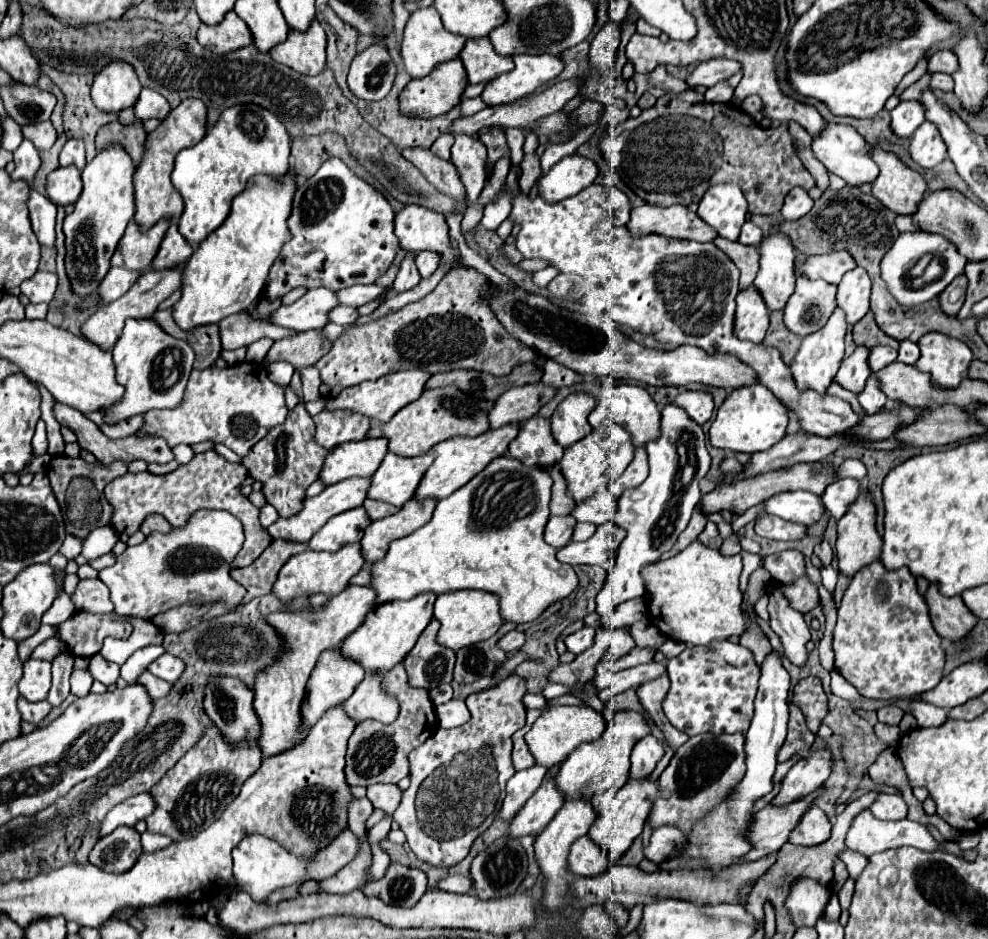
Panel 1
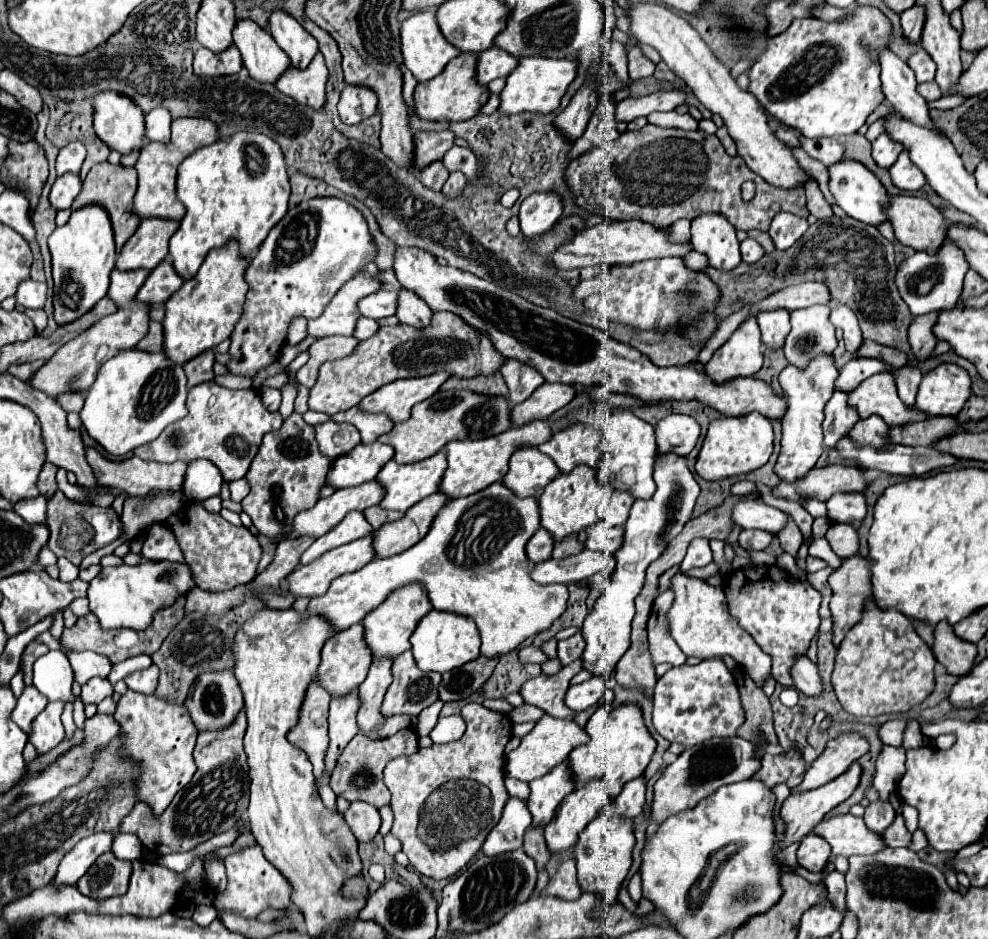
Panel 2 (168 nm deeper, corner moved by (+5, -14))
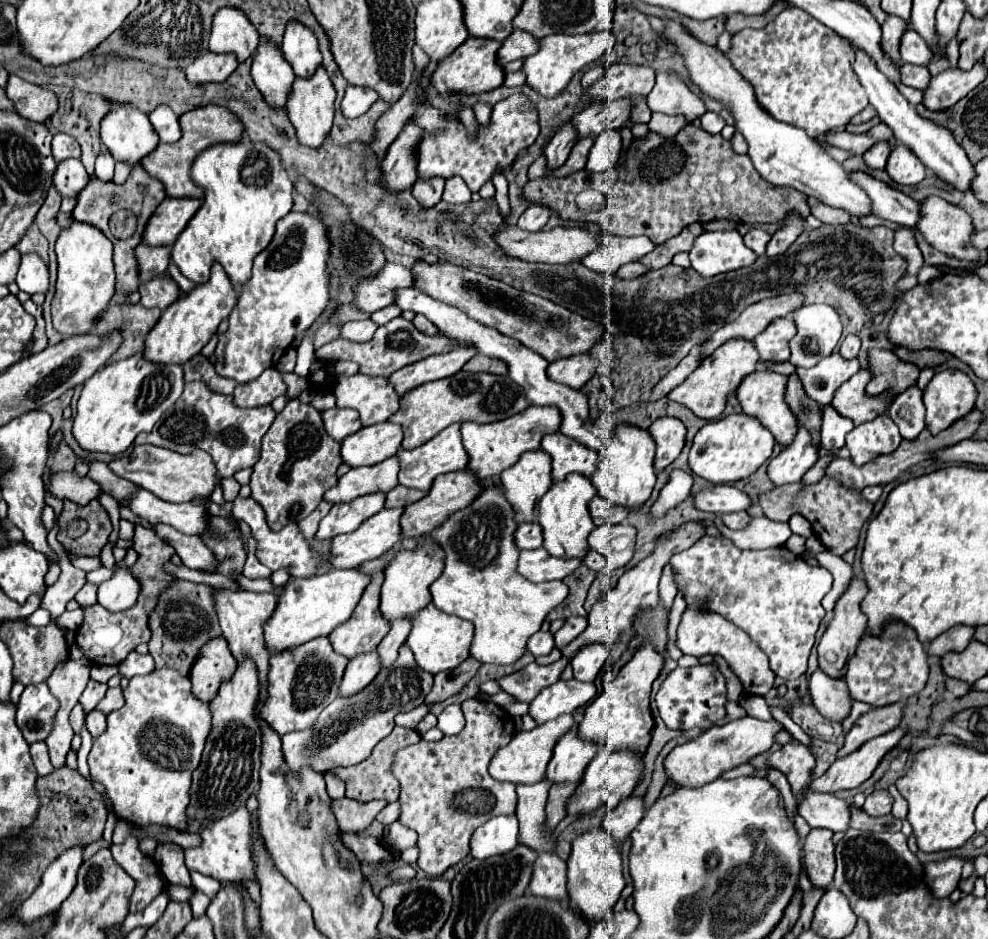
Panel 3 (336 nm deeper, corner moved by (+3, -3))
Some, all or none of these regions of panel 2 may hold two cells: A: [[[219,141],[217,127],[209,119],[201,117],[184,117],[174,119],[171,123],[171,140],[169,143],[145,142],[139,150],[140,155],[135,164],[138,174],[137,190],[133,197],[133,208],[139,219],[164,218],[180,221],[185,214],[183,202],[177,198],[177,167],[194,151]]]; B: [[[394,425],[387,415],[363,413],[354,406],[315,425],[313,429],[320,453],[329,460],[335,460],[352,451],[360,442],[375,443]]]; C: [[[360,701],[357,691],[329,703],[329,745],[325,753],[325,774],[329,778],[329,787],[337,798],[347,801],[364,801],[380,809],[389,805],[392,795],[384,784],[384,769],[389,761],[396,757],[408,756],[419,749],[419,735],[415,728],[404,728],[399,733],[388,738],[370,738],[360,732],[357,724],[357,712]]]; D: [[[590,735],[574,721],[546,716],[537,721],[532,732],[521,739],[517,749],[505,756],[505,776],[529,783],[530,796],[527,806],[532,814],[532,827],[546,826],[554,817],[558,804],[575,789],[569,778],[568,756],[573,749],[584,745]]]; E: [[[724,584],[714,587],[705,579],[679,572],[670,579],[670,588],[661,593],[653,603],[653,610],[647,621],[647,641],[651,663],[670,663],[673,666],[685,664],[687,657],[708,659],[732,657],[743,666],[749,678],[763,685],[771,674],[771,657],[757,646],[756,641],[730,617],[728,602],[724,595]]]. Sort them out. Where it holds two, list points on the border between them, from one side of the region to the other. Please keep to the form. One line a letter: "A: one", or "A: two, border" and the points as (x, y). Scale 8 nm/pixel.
A: one
B: two, border (331, 419), (337, 422), (350, 422), (353, 424), (359, 433), (361, 441)
C: two, border (359, 732), (345, 745), (337, 757), (334, 768), (327, 775)
D: two, border (566, 762), (560, 762), (547, 773), (533, 779), (529, 783)
E: two, border (670, 588), (672, 601), (665, 613), (666, 624), (669, 635), (686, 657)

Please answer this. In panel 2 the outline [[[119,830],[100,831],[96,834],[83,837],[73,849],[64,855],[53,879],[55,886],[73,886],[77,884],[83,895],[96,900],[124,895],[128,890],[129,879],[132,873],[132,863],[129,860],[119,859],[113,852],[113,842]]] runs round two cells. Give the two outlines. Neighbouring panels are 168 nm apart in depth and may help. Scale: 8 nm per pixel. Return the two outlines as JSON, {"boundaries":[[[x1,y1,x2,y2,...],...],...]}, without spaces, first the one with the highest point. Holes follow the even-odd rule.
{"boundaries":[[[119,830,100,831,96,834,83,837,73,849,64,855,60,866,57,868,56,877,53,879,55,886,73,886,86,874,96,859,113,847,115,836]],[[113,850,100,855,79,879,78,889,83,895,96,900,124,895,128,890,132,863,119,859]]]}

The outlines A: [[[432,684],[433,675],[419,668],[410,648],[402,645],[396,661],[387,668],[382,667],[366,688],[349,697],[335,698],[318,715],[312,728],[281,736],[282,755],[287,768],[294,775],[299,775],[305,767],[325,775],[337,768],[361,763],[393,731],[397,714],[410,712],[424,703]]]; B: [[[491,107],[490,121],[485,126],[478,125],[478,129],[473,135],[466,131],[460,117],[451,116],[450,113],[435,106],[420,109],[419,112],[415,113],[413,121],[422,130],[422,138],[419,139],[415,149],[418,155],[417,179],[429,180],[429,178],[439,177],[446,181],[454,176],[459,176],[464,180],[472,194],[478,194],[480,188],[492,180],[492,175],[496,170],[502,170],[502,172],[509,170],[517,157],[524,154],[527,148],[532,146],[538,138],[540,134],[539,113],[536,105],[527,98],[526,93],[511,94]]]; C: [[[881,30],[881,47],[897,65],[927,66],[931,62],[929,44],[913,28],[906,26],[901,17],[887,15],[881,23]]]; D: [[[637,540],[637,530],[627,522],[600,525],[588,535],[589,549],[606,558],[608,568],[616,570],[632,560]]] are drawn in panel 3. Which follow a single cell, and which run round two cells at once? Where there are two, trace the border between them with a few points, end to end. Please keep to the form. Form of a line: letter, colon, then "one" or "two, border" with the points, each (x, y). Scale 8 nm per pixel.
A: one
B: one
C: two, border (909, 27), (900, 37), (898, 51), (901, 62)
D: one

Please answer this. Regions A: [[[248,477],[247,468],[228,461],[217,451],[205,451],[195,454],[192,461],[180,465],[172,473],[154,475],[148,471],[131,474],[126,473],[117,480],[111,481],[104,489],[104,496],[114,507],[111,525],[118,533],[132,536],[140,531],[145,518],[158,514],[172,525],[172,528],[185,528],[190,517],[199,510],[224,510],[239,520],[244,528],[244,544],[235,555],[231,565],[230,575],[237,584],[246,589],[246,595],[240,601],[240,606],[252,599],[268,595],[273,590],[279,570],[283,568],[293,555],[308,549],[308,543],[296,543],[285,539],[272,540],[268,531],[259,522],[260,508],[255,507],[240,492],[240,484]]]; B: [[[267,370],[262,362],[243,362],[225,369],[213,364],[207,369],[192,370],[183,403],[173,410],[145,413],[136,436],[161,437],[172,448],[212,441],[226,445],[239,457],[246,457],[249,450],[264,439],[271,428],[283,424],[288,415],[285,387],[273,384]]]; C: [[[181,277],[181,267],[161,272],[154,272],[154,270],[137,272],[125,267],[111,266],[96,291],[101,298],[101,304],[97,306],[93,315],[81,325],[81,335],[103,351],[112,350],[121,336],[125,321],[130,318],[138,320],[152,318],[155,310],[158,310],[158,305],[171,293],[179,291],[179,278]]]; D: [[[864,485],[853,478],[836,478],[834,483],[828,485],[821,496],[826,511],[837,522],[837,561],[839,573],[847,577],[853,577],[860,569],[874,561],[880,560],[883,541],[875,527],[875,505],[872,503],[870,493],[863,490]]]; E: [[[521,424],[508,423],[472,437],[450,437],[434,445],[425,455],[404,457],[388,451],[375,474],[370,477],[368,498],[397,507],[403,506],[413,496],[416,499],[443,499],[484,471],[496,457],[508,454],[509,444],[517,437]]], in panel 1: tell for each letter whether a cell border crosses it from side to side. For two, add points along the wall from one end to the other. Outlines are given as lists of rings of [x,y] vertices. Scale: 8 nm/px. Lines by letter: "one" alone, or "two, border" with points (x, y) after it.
A: two, border (272, 540), (250, 564), (232, 568)
B: one
C: two, border (142, 272), (122, 295), (110, 302), (101, 303)
D: two, border (863, 490), (859, 493), (856, 501), (837, 522)
E: two, border (431, 451), (434, 458), (424, 472), (414, 496)

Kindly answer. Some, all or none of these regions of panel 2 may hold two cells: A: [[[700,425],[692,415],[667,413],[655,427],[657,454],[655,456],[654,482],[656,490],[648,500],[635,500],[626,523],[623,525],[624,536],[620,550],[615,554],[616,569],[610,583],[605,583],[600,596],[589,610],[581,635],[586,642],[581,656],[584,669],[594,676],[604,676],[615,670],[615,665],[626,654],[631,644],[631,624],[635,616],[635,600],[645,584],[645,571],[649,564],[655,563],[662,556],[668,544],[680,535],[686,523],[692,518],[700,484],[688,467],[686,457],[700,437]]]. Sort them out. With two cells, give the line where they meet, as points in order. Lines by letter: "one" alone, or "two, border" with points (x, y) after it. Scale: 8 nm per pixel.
A: two, border (657, 452), (671, 450), (685, 456)

